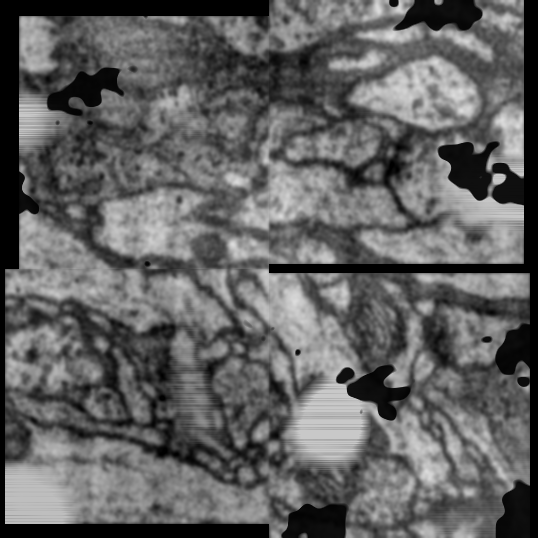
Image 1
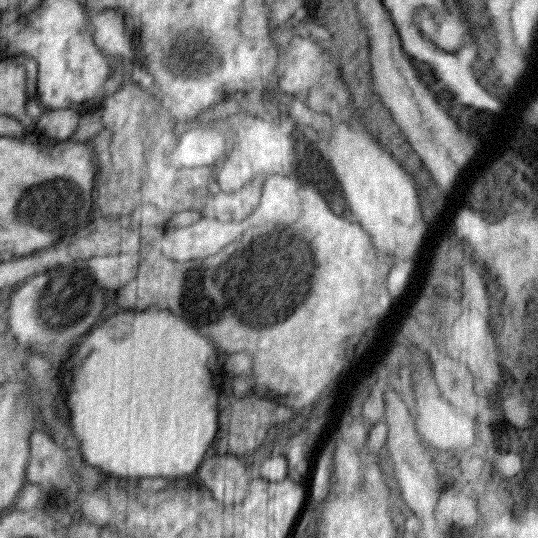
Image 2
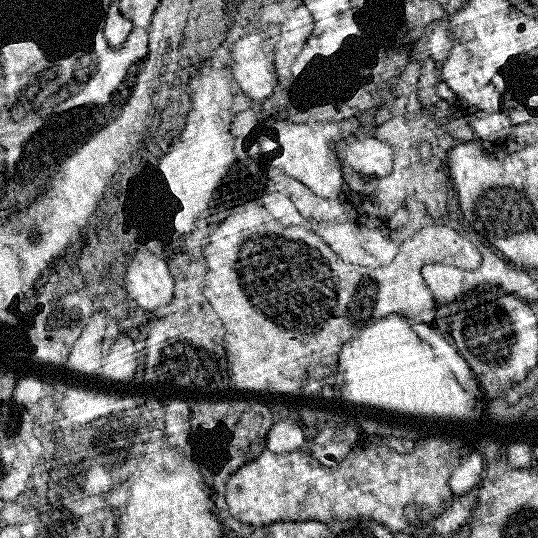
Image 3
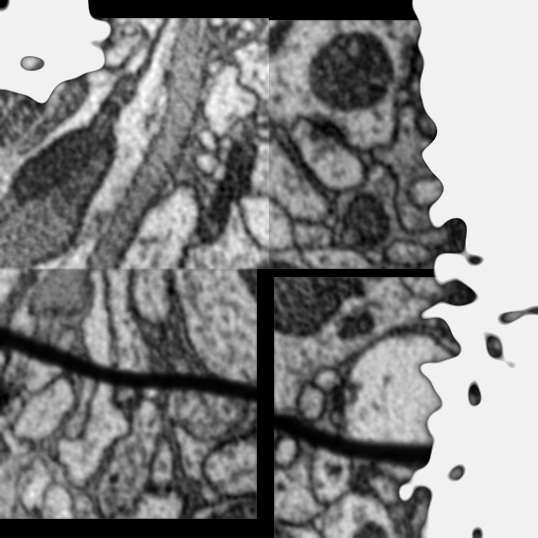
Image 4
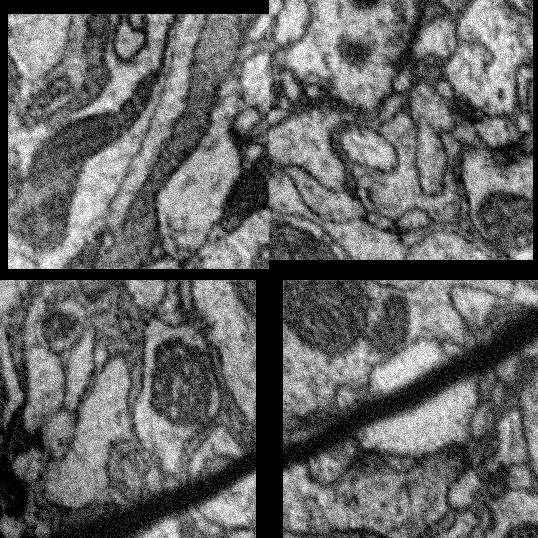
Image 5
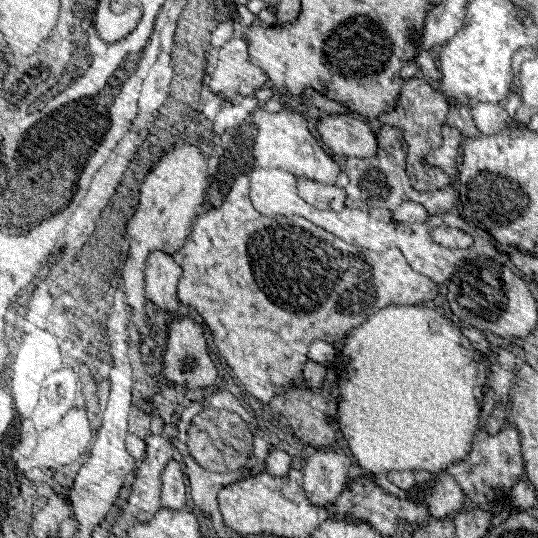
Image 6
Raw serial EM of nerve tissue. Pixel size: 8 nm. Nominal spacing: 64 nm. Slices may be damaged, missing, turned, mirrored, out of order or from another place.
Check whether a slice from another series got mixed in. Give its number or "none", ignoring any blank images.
1

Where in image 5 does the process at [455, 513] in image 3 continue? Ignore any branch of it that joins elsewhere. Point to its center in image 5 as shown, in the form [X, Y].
[460, 532]

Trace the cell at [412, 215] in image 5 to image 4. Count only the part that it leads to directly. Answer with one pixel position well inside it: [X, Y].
[402, 253]

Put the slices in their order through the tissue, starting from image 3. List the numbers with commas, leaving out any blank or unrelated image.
3, 5, 2, 6, 4

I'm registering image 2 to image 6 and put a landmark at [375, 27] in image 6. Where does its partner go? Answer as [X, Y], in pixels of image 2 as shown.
[172, 32]

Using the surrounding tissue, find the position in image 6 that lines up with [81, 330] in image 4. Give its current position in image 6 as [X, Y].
[98, 325]

